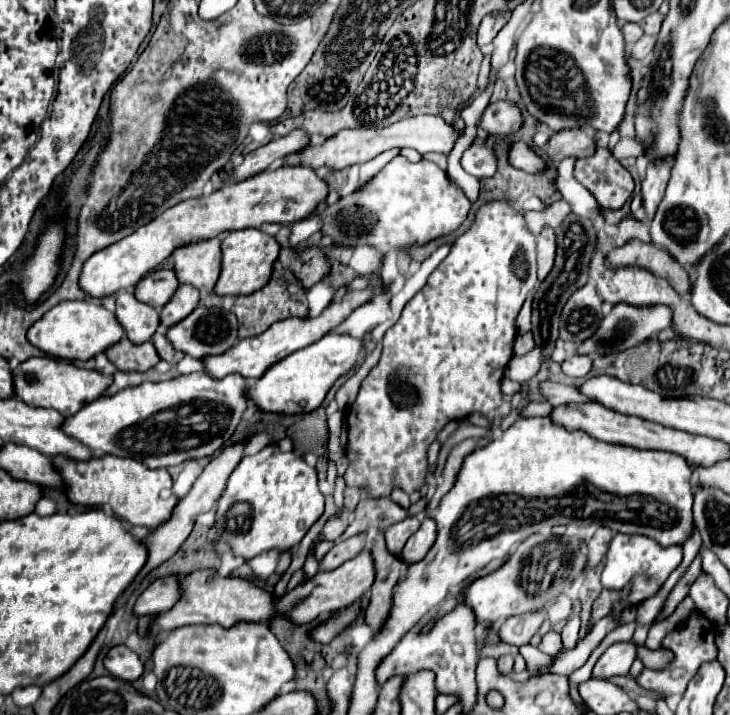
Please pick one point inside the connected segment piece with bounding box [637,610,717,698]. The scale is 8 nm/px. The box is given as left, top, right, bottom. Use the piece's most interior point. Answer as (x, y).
(693, 643)

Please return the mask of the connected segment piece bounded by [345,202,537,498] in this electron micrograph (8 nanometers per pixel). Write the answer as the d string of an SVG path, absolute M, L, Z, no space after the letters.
M491 202L485 204L477 210L477 220L473 222L473 226L461 234L453 246L449 256L435 268L435 272L429 276L427 284L407 302L407 306L403 308L401 318L397 320L397 324L393 328L389 328L383 336L383 354L379 364L369 372L369 376L363 380L361 390L357 400L351 404L351 408L345 412L345 420L349 424L349 444L347 444L347 454L349 454L349 470L345 472L345 480L349 486L369 486L369 496L389 496L393 486L403 488L405 492L411 492L415 488L423 486L423 476L427 472L427 448L429 444L437 438L439 430L449 422L449 420L459 420L469 416L471 412L489 412L495 410L497 406L501 406L503 402L503 394L499 390L503 372L507 362L513 356L513 340L517 336L517 328L515 328L515 318L527 298L527 294L533 290L533 286L537 284L537 264L535 264L535 236L531 232L527 232L525 222L523 222L523 214L513 210L507 202Z

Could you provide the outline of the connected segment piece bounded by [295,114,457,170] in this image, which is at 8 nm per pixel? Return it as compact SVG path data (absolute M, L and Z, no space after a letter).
M421 114L421 116L399 120L399 122L389 124L389 126L343 128L337 134L329 136L327 140L323 140L321 144L305 146L295 156L299 158L299 166L309 166L313 170L319 170L319 168L343 170L343 168L349 168L353 164L363 164L363 162L375 158L377 154L381 154L381 152L385 152L389 148L413 148L413 150L421 152L421 154L427 154L427 152L449 154L449 150L453 148L455 140L457 140L457 132L453 132L451 124L443 122L443 118L439 118L439 116Z

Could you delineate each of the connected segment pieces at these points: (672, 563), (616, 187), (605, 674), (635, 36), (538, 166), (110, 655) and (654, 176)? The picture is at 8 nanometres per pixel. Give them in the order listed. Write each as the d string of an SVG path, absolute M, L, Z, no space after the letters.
M615 534L609 546L609 552L607 552L607 562L601 574L601 582L605 588L615 588L615 590L623 588L627 582L632 582L627 604L639 604L659 590L659 586L667 580L667 576L679 566L681 558L683 558L683 550L679 546L659 548L659 544L655 544L655 540L647 536Z
M595 148L595 154L577 158L575 178L587 186L601 208L621 208L633 192L631 174L613 158L609 148Z
M615 642L609 646L601 658L597 660L591 678L613 678L613 676L627 676L629 668L635 660L635 642Z
M631 22L631 24L625 24L625 26L623 26L623 36L625 36L625 44L631 46L633 42L637 42L637 40L643 36L643 30L641 30L639 24Z
M515 142L511 148L511 164L525 170L525 172L537 172L545 168L545 162L535 156L525 142Z
M123 644L113 646L107 652L103 664L111 676L115 676L123 682L133 682L143 674L143 664L141 664L139 656Z
M669 160L659 162L659 164L649 164L647 176L641 182L643 208L645 208L649 220L655 216L655 210L657 210L657 206L661 204L661 200L665 196L667 180L669 180Z

